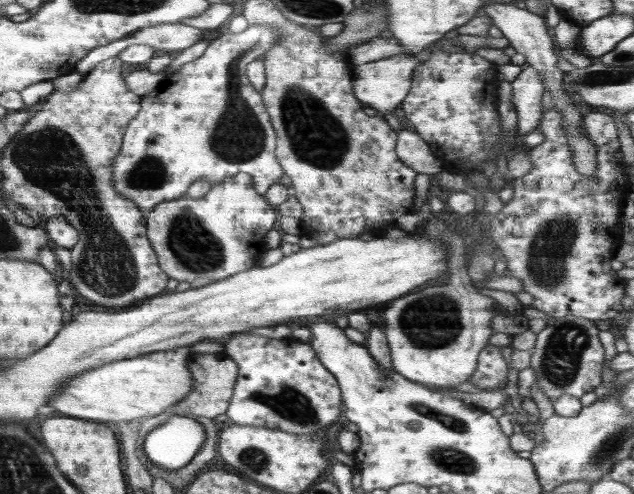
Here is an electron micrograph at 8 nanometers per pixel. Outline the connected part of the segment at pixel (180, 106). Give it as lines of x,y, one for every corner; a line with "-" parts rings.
251,24
248,25
247,29
243,32
239,32
239,34
224,33
219,36
217,40
213,40
209,43
206,51
199,58
181,66
175,73
161,80
151,92
143,95
141,97
139,112
127,125
120,154
114,161
113,189
119,191
119,194
129,198
132,202
135,202
137,207
146,216
151,213
153,207
159,205
161,202
183,196
186,190
190,188
190,185
193,184
193,182
199,181
199,178
203,178
203,180
207,180
207,182
211,182
211,184
217,184
217,182
223,182
227,176
230,178
239,173
249,174
252,177
257,194
261,195
264,195
267,189
273,184
279,183
284,175
284,171
279,165
279,161
274,152
276,148
276,132
271,124
270,116
265,105
263,104
261,94
253,88
246,74
247,65
254,60
263,58
265,51
269,51
269,47
275,45
275,41
281,39
279,33
281,32
279,32
277,28
273,28
273,26
269,26
269,24

